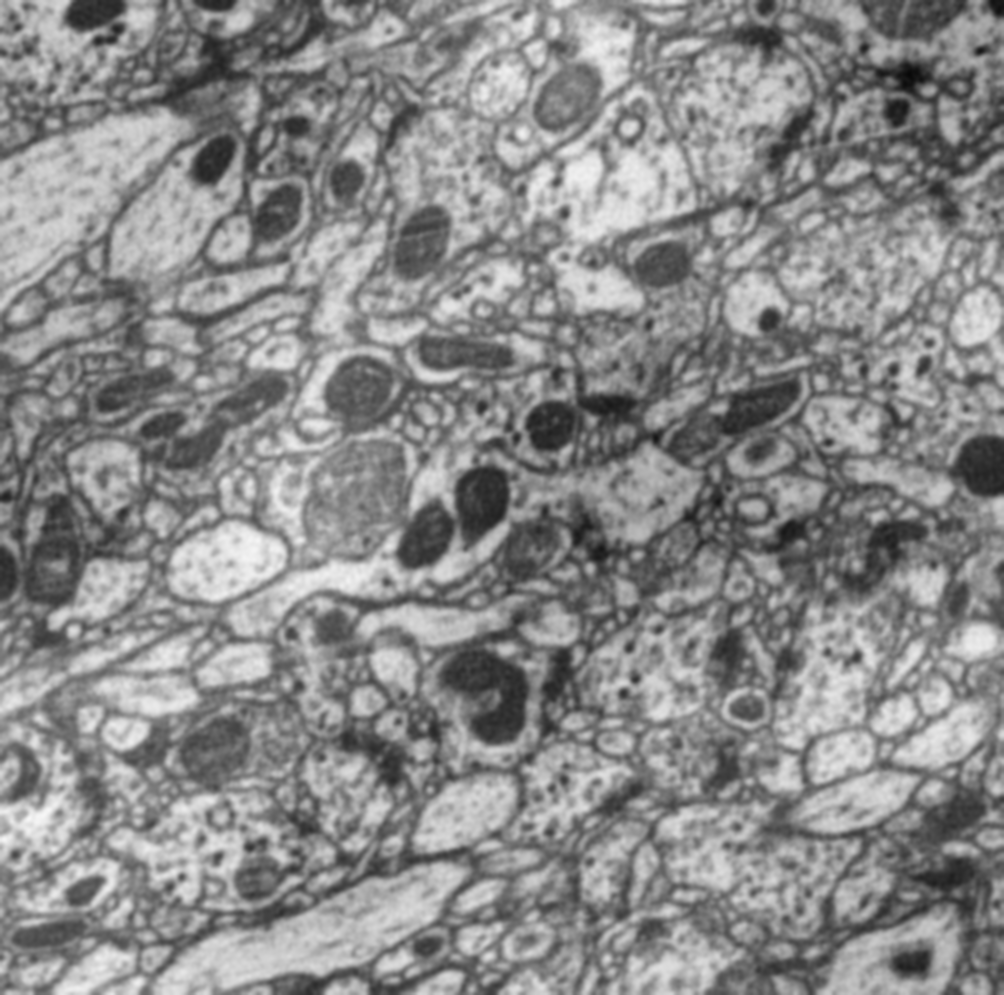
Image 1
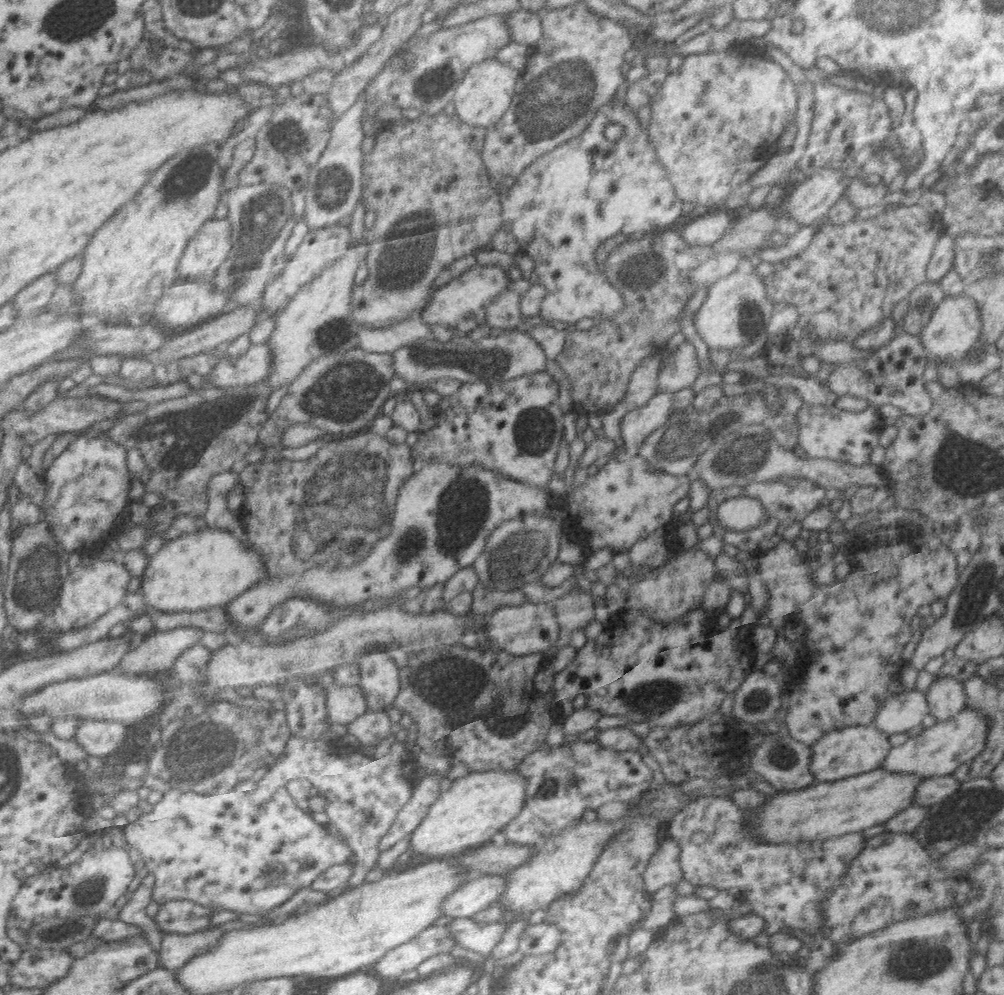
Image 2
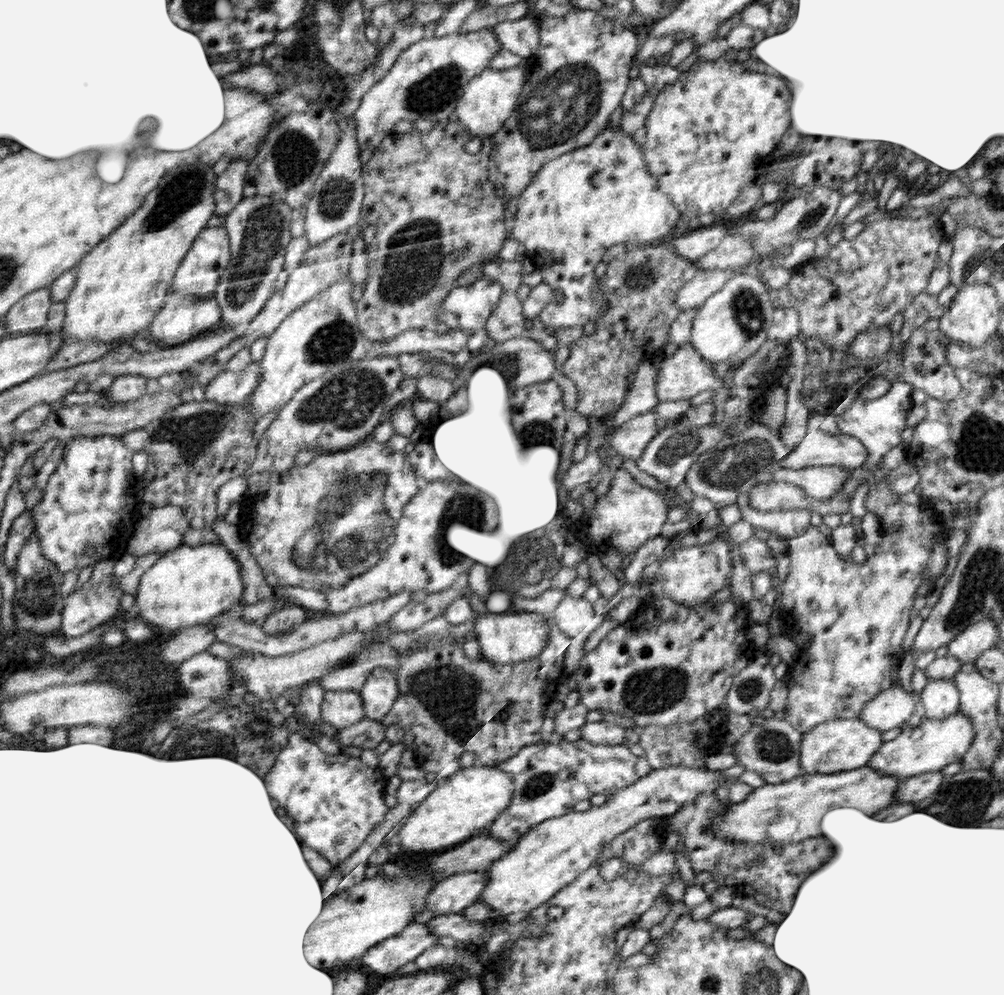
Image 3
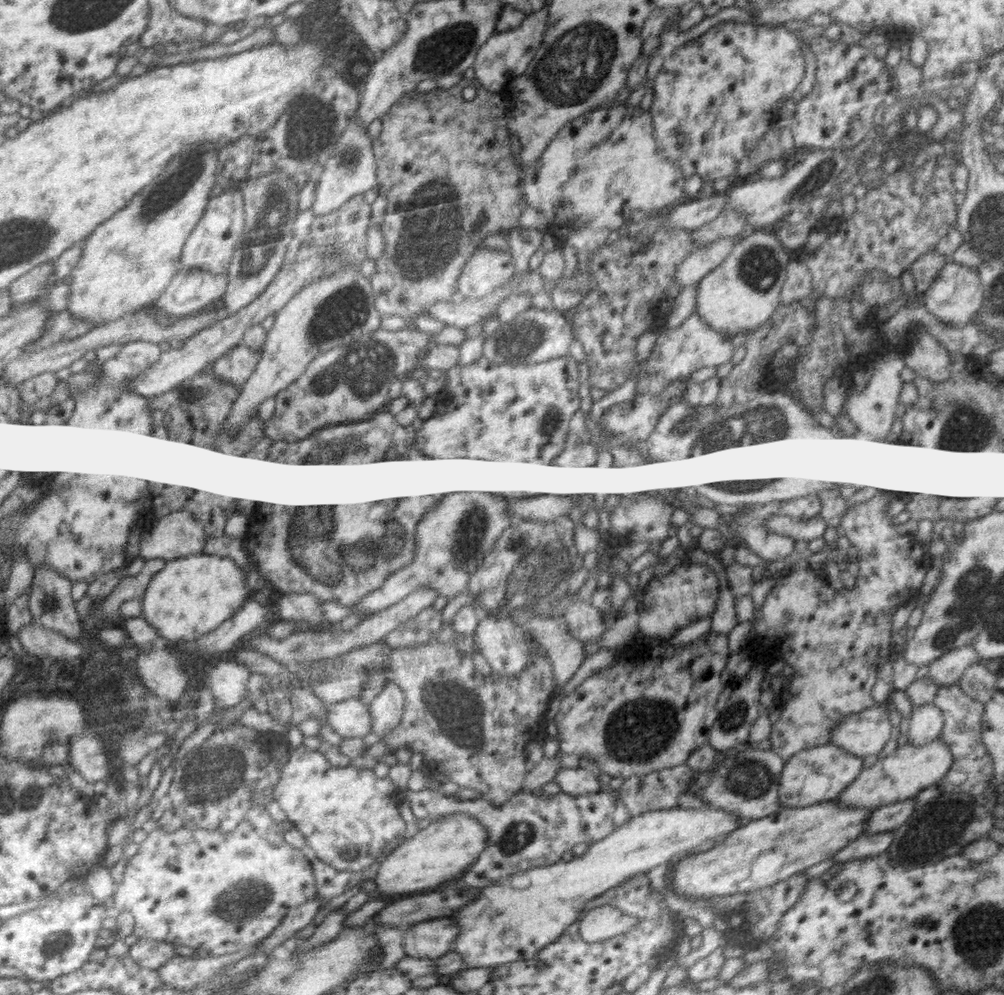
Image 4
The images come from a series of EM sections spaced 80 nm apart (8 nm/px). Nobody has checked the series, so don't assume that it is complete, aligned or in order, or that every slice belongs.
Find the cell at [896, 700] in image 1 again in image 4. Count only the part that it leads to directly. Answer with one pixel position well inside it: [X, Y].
[868, 732]

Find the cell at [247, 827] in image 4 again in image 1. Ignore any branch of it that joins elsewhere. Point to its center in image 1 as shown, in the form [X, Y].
[263, 855]

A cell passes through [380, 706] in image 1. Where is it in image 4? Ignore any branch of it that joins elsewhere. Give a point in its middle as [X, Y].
[353, 719]

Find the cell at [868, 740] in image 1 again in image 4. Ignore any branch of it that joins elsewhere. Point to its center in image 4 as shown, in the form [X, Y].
[818, 775]

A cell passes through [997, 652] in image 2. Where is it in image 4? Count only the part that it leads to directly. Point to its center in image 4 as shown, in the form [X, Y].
[947, 670]

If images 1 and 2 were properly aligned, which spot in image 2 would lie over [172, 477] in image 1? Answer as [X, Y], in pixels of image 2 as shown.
[156, 482]

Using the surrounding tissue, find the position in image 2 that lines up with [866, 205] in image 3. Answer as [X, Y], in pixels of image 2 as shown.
[863, 197]

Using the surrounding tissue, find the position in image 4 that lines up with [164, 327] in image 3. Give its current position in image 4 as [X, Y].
[178, 293]

